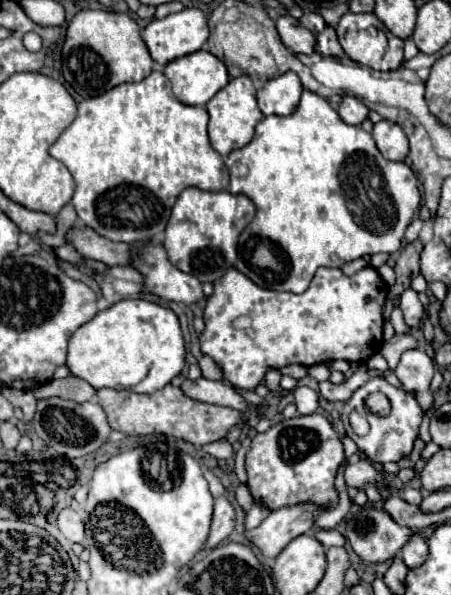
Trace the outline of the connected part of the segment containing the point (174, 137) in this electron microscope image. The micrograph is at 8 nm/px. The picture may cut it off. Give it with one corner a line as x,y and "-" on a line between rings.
152,71
138,83
122,83
98,97
78,103
76,119
50,147
50,155
62,161
74,177
76,189
72,195
72,205
76,207
78,221
110,241
144,241
164,233
170,209
186,187
198,187
204,191
228,189
224,157
212,149
206,125
206,107
190,107
180,103
162,71

